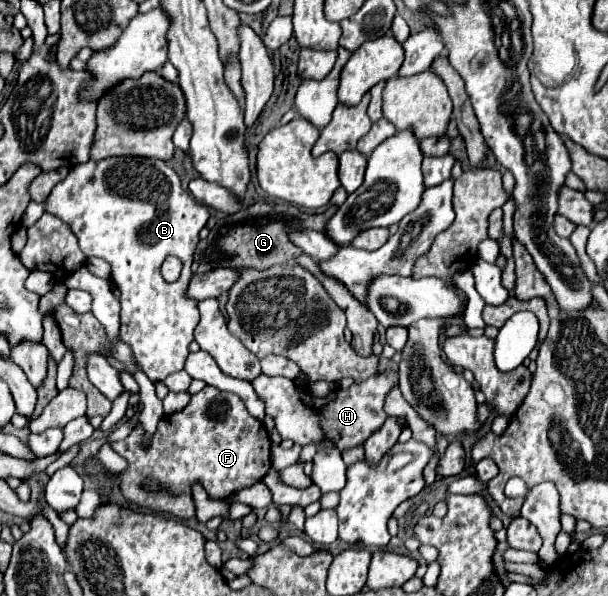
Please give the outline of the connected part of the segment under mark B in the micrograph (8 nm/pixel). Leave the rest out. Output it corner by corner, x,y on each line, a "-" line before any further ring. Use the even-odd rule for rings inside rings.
112,156
104,160
88,160
84,164
72,166
66,180
54,186
46,198
46,212
54,214
62,222
70,224
76,234
82,252
90,258
102,258
112,266
112,280
120,290
122,304
122,326
120,338
132,350
136,366
150,378
150,382
160,382
166,376
180,372
188,358
188,346
194,340
194,328
198,324
196,300
186,298
186,286
192,278
192,254
198,244
198,234
206,226
210,212
204,204
196,202
180,186
180,176
158,158
140,156
-
166,256
176,256
182,262
182,274
176,282
166,282
160,274
160,266

